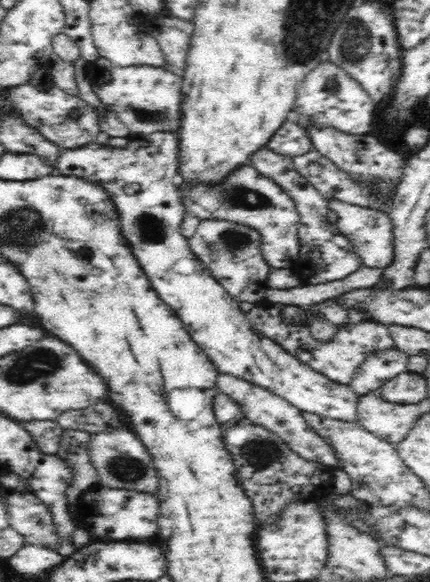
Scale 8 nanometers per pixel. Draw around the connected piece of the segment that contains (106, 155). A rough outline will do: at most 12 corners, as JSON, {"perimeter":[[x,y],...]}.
{"perimeter":[[178,137],[62,149],[108,192],[160,299],[220,373],[357,421],[359,395],[254,328],[180,234]]}

